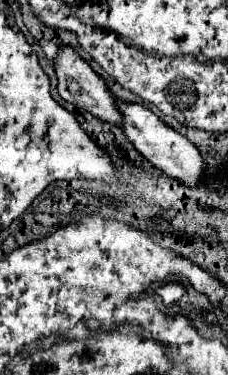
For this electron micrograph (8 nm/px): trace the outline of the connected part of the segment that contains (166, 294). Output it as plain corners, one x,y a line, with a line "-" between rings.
167,283
167,285
159,287
157,293
161,295
161,299
163,299
165,305
171,305
173,301
177,301
183,295
183,287
177,285
177,283

